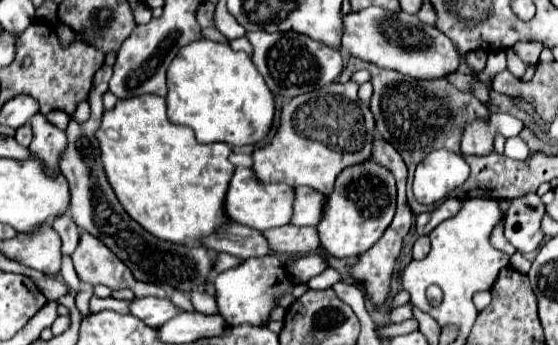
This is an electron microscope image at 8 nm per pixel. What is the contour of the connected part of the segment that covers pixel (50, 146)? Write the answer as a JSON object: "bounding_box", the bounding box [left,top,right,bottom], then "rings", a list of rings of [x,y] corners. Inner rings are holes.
{"bounding_box":[30,113,66,173],"rings":[[[36,113],[30,125],[34,133],[30,151],[34,153],[36,159],[42,159],[48,165],[48,169],[54,173],[58,169],[58,157],[66,149],[66,133],[56,125],[52,125],[42,113]]]}

